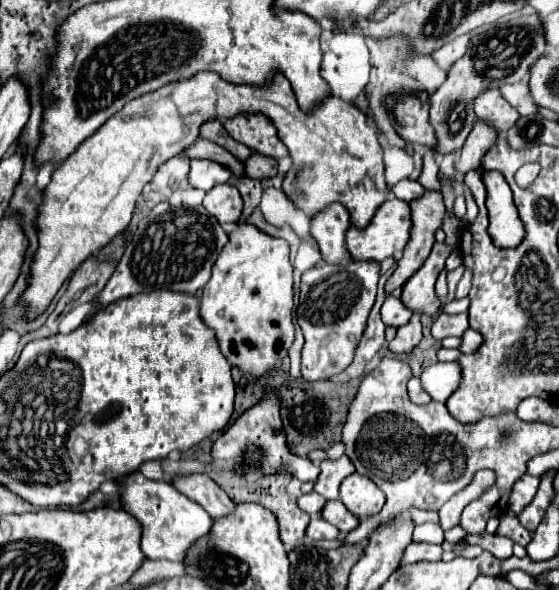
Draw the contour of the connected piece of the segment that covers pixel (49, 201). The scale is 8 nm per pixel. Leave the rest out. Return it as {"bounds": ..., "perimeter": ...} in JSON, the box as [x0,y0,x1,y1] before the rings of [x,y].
{"bounds":[24,72,388,316],"perimeter":[[[200,72],[200,74],[196,74],[194,78],[188,78],[188,80],[180,80],[180,82],[172,82],[172,84],[166,84],[166,86],[162,86],[160,90],[154,90],[154,92],[150,92],[150,94],[146,94],[146,96],[142,96],[142,98],[136,98],[134,102],[128,102],[118,114],[114,114],[106,124],[102,124],[88,140],[84,140],[78,148],[76,148],[76,152],[72,154],[72,156],[68,156],[68,160],[62,164],[62,166],[58,166],[56,170],[54,170],[54,174],[52,174],[52,180],[50,180],[50,184],[46,186],[46,190],[44,190],[44,202],[42,202],[42,206],[40,206],[40,216],[38,216],[38,228],[40,228],[40,248],[38,248],[38,252],[36,252],[36,256],[34,256],[34,262],[32,262],[32,266],[30,266],[30,280],[28,280],[28,288],[26,288],[26,292],[24,292],[24,300],[28,302],[28,306],[32,308],[32,312],[30,312],[30,316],[36,316],[38,312],[42,312],[48,304],[50,304],[50,300],[54,298],[54,294],[58,292],[58,288],[62,286],[62,282],[74,272],[74,268],[78,266],[78,264],[82,264],[88,256],[92,256],[92,254],[96,254],[102,246],[106,246],[118,232],[122,232],[128,224],[130,224],[130,218],[132,218],[132,212],[134,212],[134,204],[136,204],[136,198],[140,196],[140,192],[142,192],[142,188],[144,188],[144,184],[148,184],[150,180],[152,180],[152,176],[154,176],[154,172],[156,172],[156,168],[160,166],[160,164],[164,164],[168,158],[172,158],[172,156],[176,156],[176,154],[180,154],[184,148],[188,148],[190,144],[194,144],[194,140],[198,138],[198,128],[200,128],[200,124],[202,122],[206,122],[206,120],[212,120],[212,118],[220,118],[220,120],[224,120],[224,118],[232,118],[232,116],[236,116],[236,114],[240,114],[240,112],[262,112],[264,116],[268,116],[270,120],[272,120],[272,124],[276,126],[276,130],[278,130],[278,136],[280,136],[280,140],[286,144],[286,148],[288,148],[288,152],[290,152],[290,158],[292,158],[292,168],[286,172],[286,176],[284,176],[284,182],[282,182],[282,188],[284,188],[284,194],[308,216],[308,218],[312,218],[314,214],[318,214],[320,210],[324,210],[328,204],[332,204],[332,202],[340,202],[348,212],[350,212],[350,218],[352,218],[352,224],[356,226],[356,228],[366,228],[368,226],[368,222],[370,222],[370,218],[374,216],[374,212],[378,210],[378,206],[388,198],[388,184],[386,184],[386,180],[384,180],[384,164],[382,164],[382,146],[378,144],[378,128],[376,126],[372,126],[372,124],[368,124],[368,116],[356,106],[356,104],[350,104],[350,102],[344,102],[342,98],[338,98],[338,96],[330,96],[330,98],[326,98],[314,112],[310,112],[310,114],[304,114],[300,108],[298,108],[298,104],[296,104],[296,96],[294,96],[294,92],[292,92],[292,88],[290,88],[290,82],[284,78],[284,76],[276,76],[274,80],[272,80],[272,84],[270,86],[262,86],[262,88],[258,88],[258,86],[246,86],[246,84],[242,84],[242,86],[238,86],[238,84],[230,84],[230,82],[226,82],[226,80],[222,80],[218,74],[214,74],[214,72]]]}

